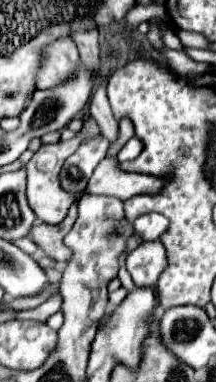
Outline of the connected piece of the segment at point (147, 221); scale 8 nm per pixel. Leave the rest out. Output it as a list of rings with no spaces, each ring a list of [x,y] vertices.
[[[143,214],[133,222],[133,226],[137,236],[141,236],[143,240],[159,240],[161,234],[167,232],[169,220],[161,214]]]

